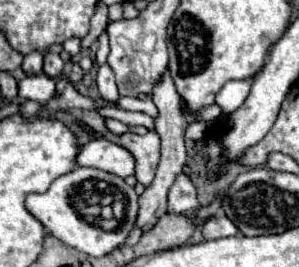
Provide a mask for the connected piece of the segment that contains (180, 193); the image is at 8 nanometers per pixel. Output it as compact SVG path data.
M179 174L175 184L171 186L171 190L169 190L169 208L171 208L173 214L181 214L185 218L195 218L195 214L199 210L199 202L197 202L195 186L191 184L189 176Z

